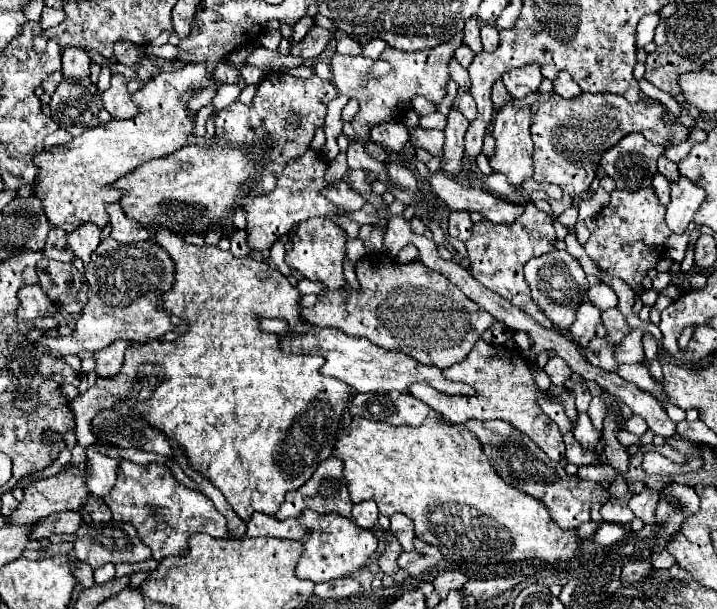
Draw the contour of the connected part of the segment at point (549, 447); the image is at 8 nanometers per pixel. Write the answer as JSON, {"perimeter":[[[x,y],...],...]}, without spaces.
{"perimeter":[[[483,339],[471,349],[471,353],[467,355],[465,361],[451,365],[449,369],[443,371],[449,379],[455,381],[463,381],[469,383],[477,389],[477,395],[469,397],[469,395],[447,395],[447,393],[439,393],[433,387],[415,383],[415,387],[411,387],[411,395],[415,395],[417,399],[421,399],[425,405],[429,405],[433,411],[437,411],[443,419],[463,425],[471,419],[477,421],[493,421],[493,419],[503,419],[507,423],[511,423],[515,429],[519,429],[521,433],[525,433],[527,437],[531,437],[553,461],[561,461],[565,457],[565,443],[563,443],[563,435],[559,431],[559,427],[555,423],[551,423],[551,419],[541,411],[539,407],[539,399],[547,399],[549,391],[543,391],[537,387],[533,373],[529,369],[529,361],[517,353],[517,349],[505,349],[503,345],[491,345],[485,343]]]}

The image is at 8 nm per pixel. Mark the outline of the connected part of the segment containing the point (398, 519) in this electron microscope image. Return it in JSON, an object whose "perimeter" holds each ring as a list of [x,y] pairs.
{"perimeter":[[[391,515],[391,533],[399,539],[403,551],[411,551],[413,547],[413,537],[415,537],[415,531],[413,531],[413,525],[411,525],[411,519],[407,515]]]}

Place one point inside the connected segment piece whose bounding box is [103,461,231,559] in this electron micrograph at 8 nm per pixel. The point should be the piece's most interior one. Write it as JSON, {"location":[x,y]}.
{"location":[165,512]}

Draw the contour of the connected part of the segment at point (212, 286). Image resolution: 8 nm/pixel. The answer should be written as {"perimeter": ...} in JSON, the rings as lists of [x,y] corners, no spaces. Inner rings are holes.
{"perimeter":[[[163,229],[157,231],[157,243],[175,261],[175,283],[171,291],[167,291],[163,307],[181,319],[189,319],[191,327],[175,341],[151,341],[147,345],[129,347],[125,365],[115,377],[97,377],[93,387],[71,401],[77,445],[93,445],[91,419],[99,411],[113,407],[115,399],[127,399],[151,427],[163,431],[185,449],[191,465],[223,491],[225,499],[243,521],[255,511],[273,515],[285,501],[287,491],[305,485],[319,463],[333,455],[343,413],[357,391],[333,377],[323,377],[320,373],[325,363],[323,357],[285,355],[281,350],[281,337],[261,331],[259,319],[265,317],[285,319],[289,331],[297,335],[303,335],[309,327],[301,315],[301,293],[277,267],[271,269],[265,261],[257,259],[237,259],[231,251],[221,251],[217,247],[189,245],[179,235]]]}

